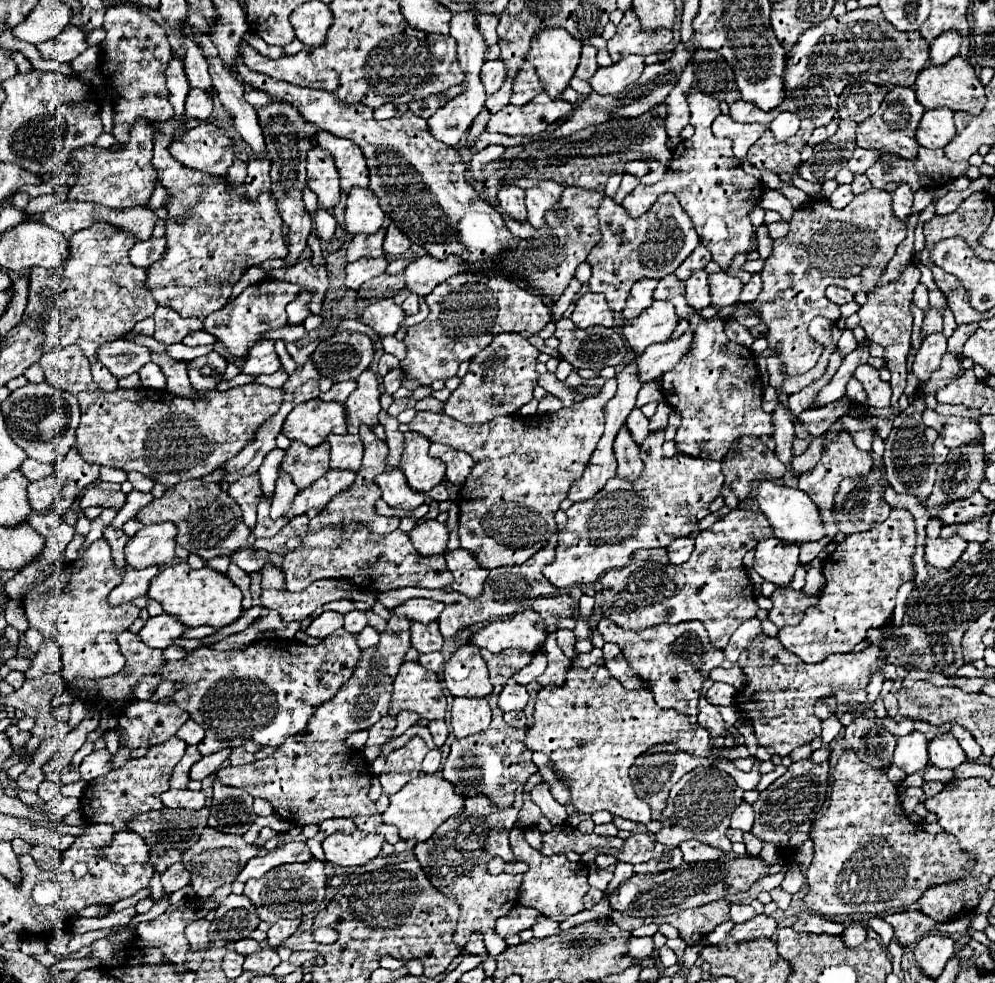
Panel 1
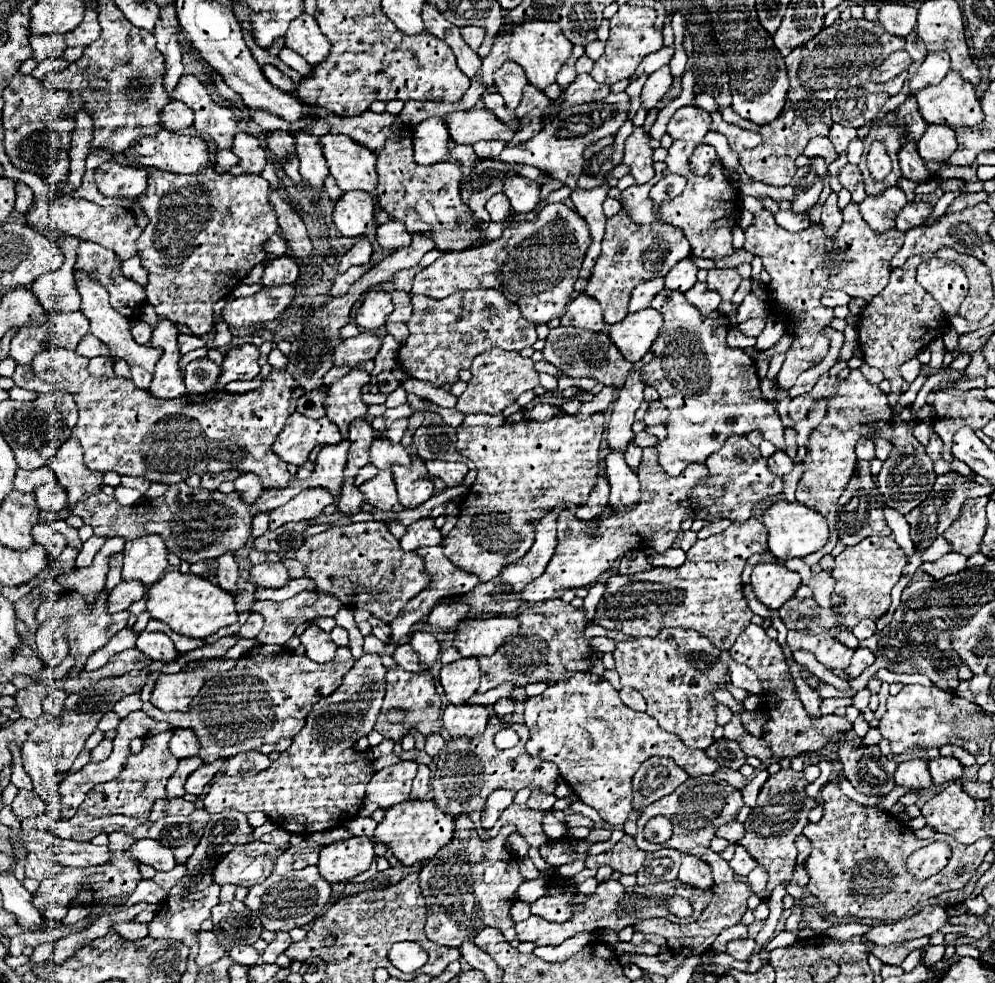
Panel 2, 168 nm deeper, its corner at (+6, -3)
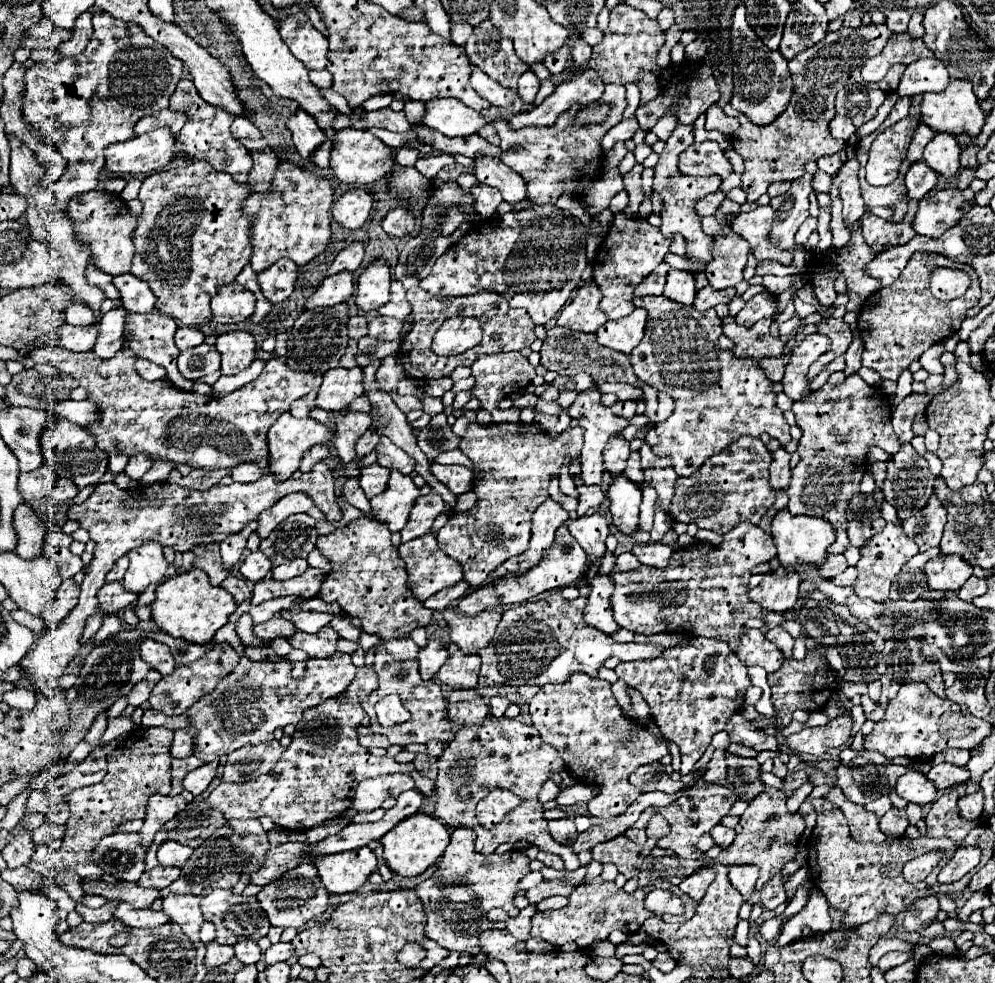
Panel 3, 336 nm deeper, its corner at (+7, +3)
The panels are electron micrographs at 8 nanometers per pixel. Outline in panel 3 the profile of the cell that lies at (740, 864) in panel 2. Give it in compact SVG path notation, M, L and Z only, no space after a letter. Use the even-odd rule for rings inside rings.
M731 865L729 867L729 881L743 895L745 901L749 901L753 889L755 889L757 877L759 877L759 873L757 873L755 865Z

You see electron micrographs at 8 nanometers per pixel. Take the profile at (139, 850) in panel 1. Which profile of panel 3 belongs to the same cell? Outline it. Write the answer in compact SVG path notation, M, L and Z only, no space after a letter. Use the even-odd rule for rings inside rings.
M165 841L165 843L161 843L159 849L157 849L157 859L159 859L159 865L181 867L191 853L193 853L191 847L179 845L179 843L175 843L175 841Z

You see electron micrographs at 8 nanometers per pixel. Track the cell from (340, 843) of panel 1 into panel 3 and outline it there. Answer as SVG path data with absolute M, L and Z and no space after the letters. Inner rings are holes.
M369 847L319 857L319 861L313 863L319 869L321 883L329 893L357 891L377 869L375 853Z

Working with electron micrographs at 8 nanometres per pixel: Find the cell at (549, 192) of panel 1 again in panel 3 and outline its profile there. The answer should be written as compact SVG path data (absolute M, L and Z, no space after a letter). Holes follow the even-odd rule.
M477 157L475 159L475 177L491 187L497 187L507 203L519 203L527 197L527 185L519 173L507 167L497 157Z

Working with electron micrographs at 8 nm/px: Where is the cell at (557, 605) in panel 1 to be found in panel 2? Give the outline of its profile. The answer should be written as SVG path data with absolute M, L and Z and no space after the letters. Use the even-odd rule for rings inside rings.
M552 599L526 607L518 615L518 621L520 631L516 635L510 635L510 639L502 643L494 655L478 659L482 673L478 693L484 693L500 683L514 683L518 687L526 687L528 683L538 681L546 683L566 681L576 671L588 673L592 667L590 659L600 655L590 645L590 639L584 637L584 629L592 623L592 619L584 615L584 607L576 609L570 603L564 603L562 599Z

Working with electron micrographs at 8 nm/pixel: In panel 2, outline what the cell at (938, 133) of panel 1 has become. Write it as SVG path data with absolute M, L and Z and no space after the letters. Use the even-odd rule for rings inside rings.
M928 125L924 139L920 139L920 143L918 143L918 153L924 161L946 163L956 149L958 149L956 135L954 135L954 129L950 129L950 127Z

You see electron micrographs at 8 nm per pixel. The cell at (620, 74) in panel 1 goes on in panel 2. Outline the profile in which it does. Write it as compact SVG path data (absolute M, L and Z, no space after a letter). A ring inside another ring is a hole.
M578 75L574 79L574 83L570 83L564 89L564 97L562 103L564 107L572 107L572 105L580 105L580 103L592 103L592 101L600 101L610 93L608 85L596 83L590 75Z

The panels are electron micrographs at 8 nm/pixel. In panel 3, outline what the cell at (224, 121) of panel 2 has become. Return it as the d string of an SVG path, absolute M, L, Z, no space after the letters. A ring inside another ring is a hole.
M181 79L177 83L175 93L171 95L171 109L181 109L187 113L187 123L183 125L181 133L175 137L179 141L179 153L187 153L193 159L203 159L209 161L217 171L229 173L229 175L239 175L239 173L249 173L253 167L251 153L231 135L231 125L235 121L233 113L227 113L225 109L219 109L215 105L207 105L195 93L195 85L191 79Z

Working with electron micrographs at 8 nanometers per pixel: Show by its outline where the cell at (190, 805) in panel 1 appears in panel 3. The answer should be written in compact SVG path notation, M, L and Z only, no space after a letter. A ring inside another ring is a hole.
M151 795L147 803L147 817L139 831L143 849L149 849L153 845L153 839L163 827L163 823L173 819L185 807L187 807L187 801L181 795L173 795L173 797L171 795Z

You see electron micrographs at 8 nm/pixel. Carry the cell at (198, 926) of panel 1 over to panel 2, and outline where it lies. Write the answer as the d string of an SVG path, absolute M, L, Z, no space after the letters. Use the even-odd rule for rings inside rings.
M202 931L198 935L198 943L200 943L200 951L198 951L198 957L196 957L196 963L200 967L206 967L218 959L222 959L224 955L228 955L216 941L216 935L212 931Z

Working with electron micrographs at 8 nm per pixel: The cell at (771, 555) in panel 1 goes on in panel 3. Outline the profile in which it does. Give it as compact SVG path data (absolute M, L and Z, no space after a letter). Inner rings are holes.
M763 573L761 583L749 591L749 599L759 603L767 611L783 613L795 607L799 581L801 579L797 573L785 577L777 577L775 573Z

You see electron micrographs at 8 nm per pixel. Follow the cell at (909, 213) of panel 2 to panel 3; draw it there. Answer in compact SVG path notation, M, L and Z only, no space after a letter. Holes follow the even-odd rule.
M961 189L931 191L927 197L923 197L923 201L919 201L919 209L911 225L915 233L919 235L939 237L951 225L955 225L973 205L975 201L973 201L971 189L967 191L961 191Z

